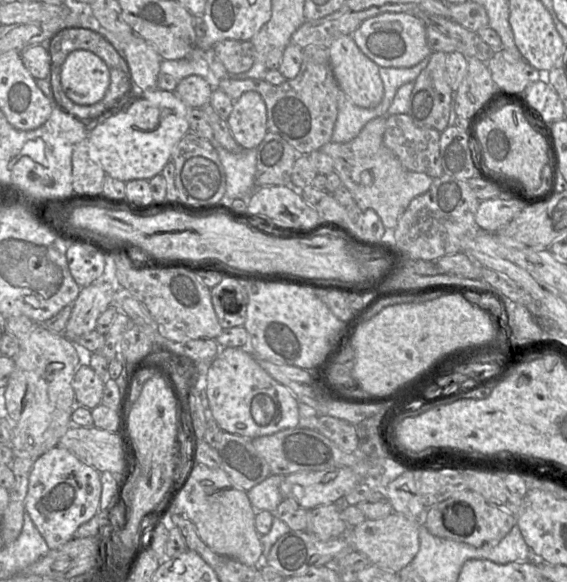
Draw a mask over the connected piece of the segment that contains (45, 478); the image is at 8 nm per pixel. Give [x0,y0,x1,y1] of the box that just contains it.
[24,445,101,549]

